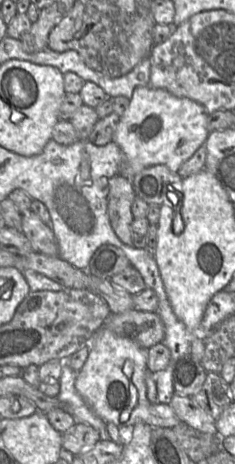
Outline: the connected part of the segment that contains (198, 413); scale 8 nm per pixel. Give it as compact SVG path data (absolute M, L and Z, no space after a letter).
M175 392L169 405L181 422L186 422L188 425L201 432L211 435L217 434L215 425L216 419L208 415L192 397L182 396Z

